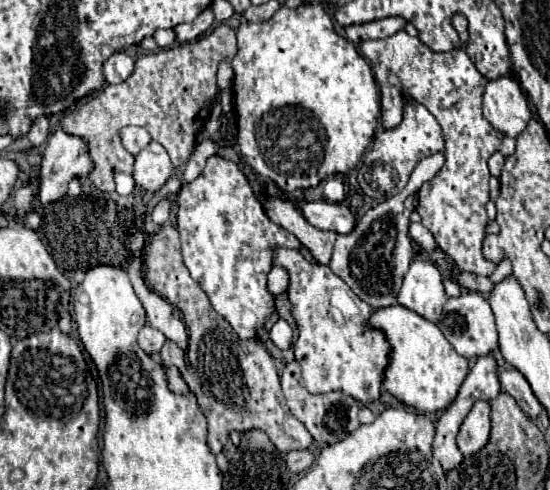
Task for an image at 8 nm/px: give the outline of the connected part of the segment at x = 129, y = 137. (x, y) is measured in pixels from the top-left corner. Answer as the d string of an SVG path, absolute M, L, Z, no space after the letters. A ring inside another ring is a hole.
M124 126L120 130L120 140L122 140L122 146L132 156L136 156L152 138L150 138L150 134L142 126Z

